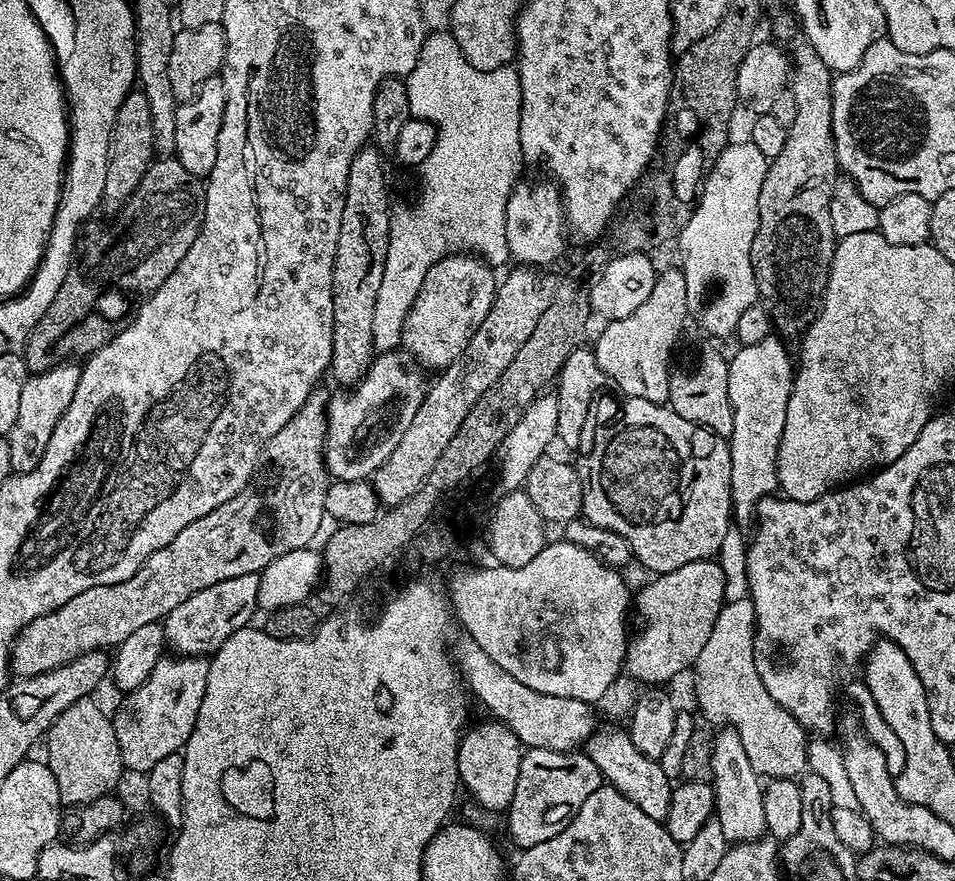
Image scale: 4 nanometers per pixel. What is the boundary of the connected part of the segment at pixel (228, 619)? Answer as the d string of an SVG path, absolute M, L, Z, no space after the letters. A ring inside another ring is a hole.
M238 574L238 578L226 578L226 582L214 582L214 586L210 586L206 590L198 590L198 594L186 598L186 602L174 606L174 610L170 610L170 614L165 616L162 621L167 647L173 653L182 656L207 657L215 652L222 646L222 642L226 642L226 638L230 638L230 634L234 634L239 628L249 627L251 620L248 619L258 612L256 600L259 580L260 577L257 574Z

